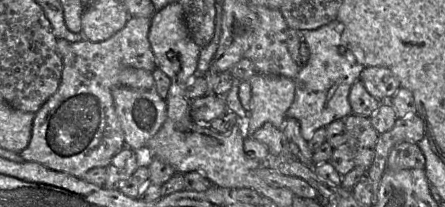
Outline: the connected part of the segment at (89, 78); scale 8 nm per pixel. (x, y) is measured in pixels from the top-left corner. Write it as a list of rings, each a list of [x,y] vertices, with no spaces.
[[[129,17],[129,20],[126,22],[125,26],[105,41],[92,42],[88,39],[84,39],[78,42],[70,43],[68,52],[62,57],[63,69],[60,85],[57,91],[42,105],[40,110],[35,113],[32,124],[31,139],[29,141],[29,144],[19,153],[25,161],[37,162],[49,169],[65,172],[75,177],[82,177],[88,170],[92,168],[107,167],[110,164],[111,159],[125,146],[124,133],[114,108],[112,89],[116,84],[118,84],[118,75],[125,67],[134,67],[150,72],[152,72],[156,68],[156,61],[148,40],[150,26],[150,18]]]

